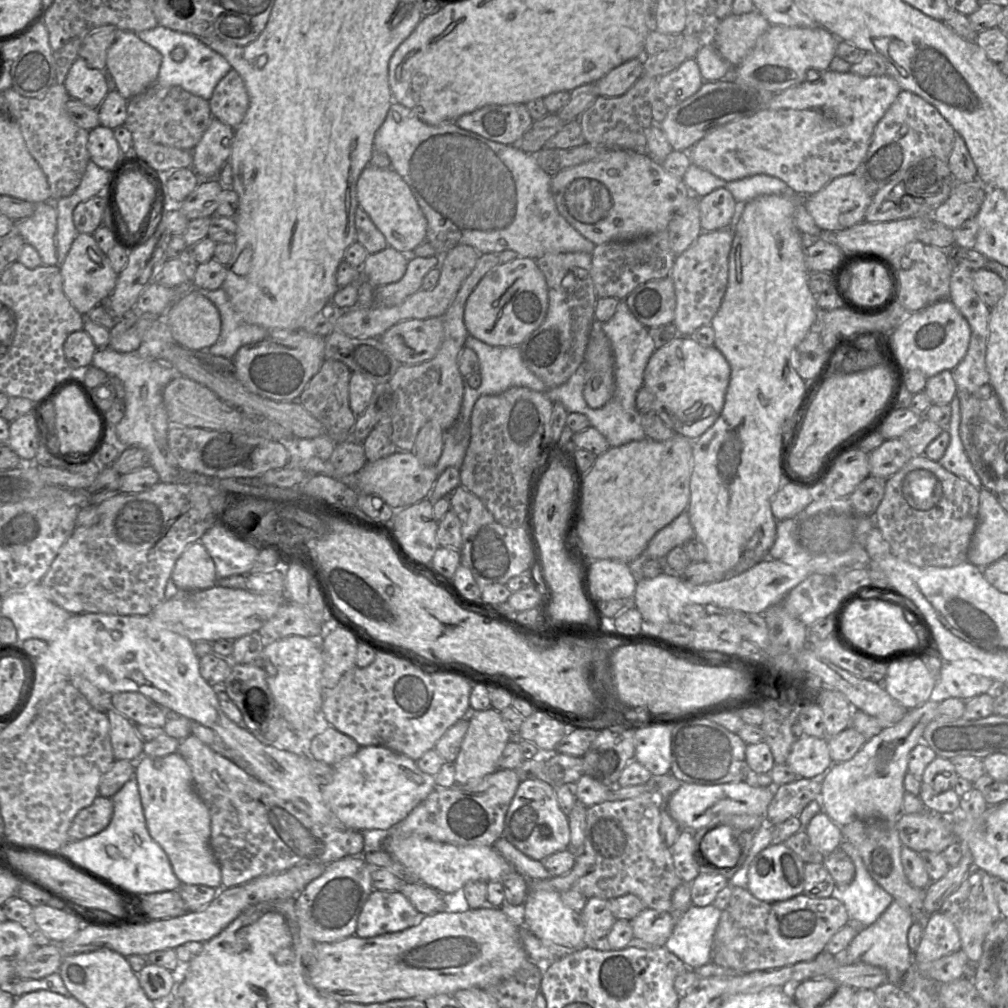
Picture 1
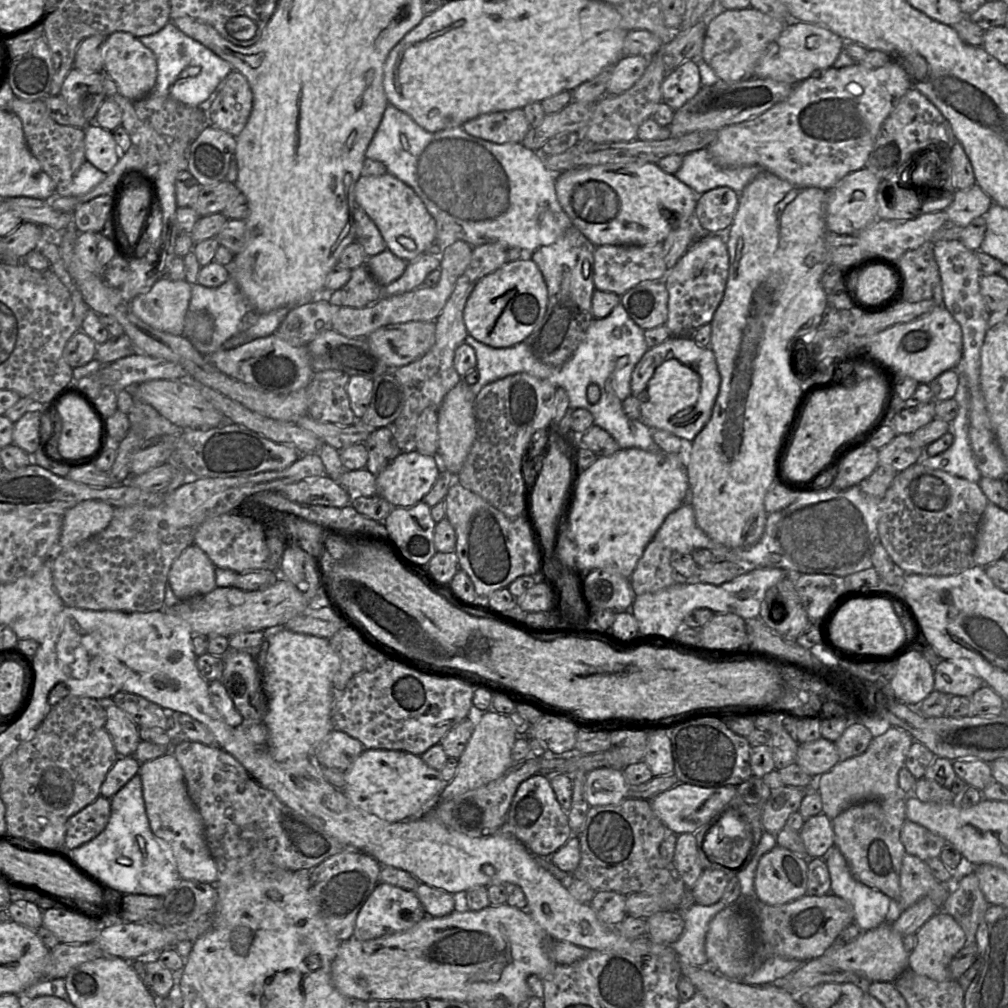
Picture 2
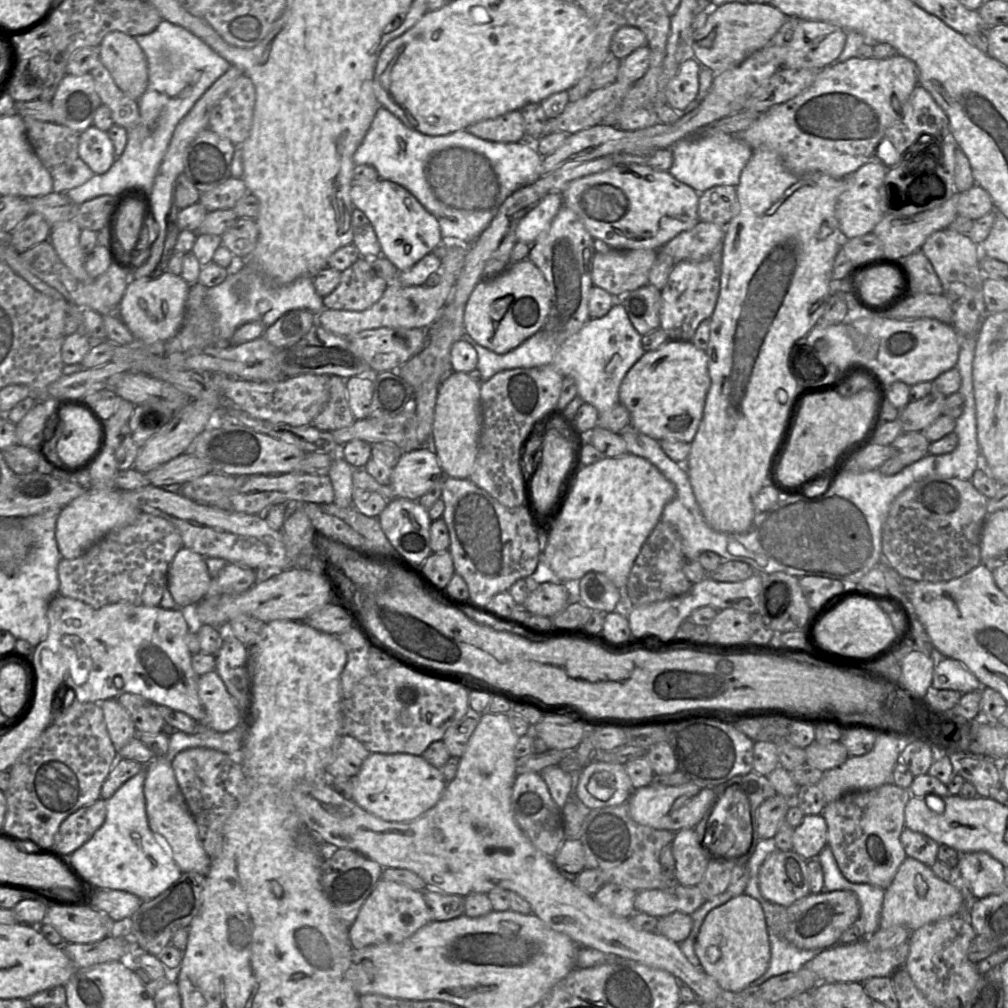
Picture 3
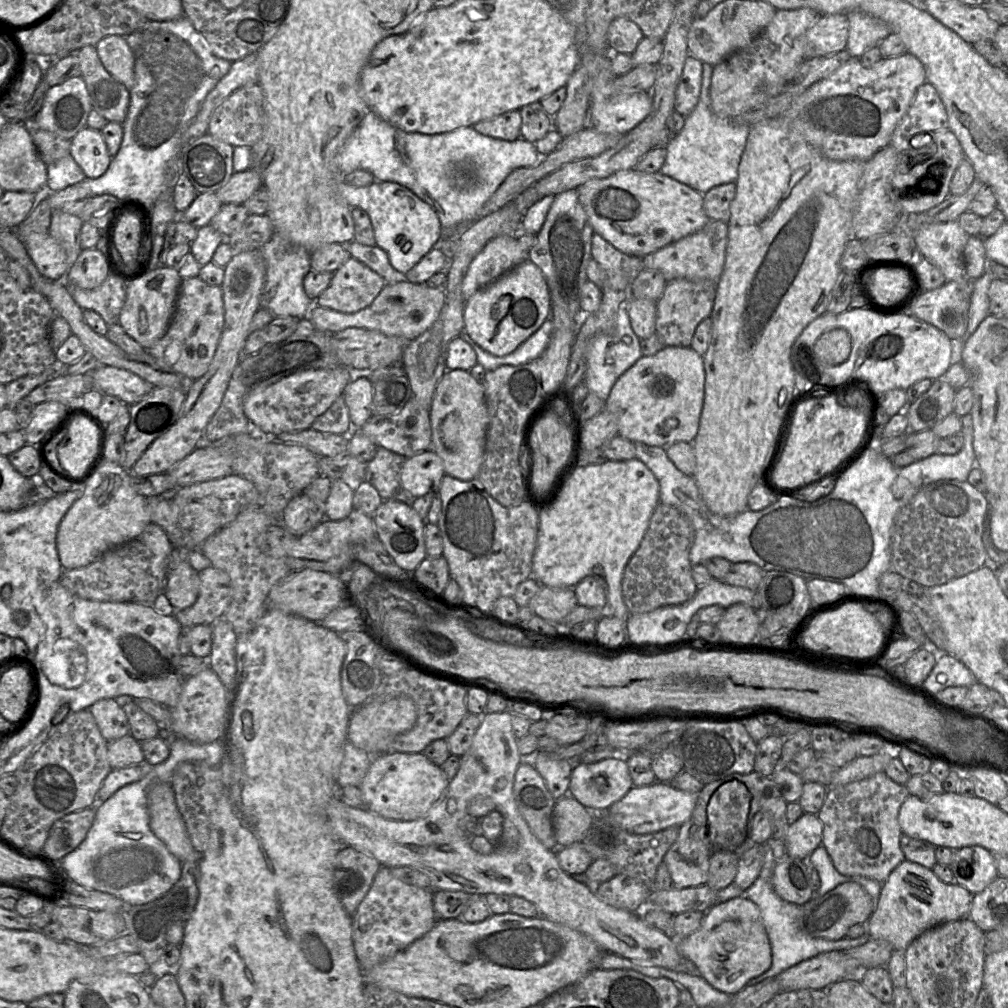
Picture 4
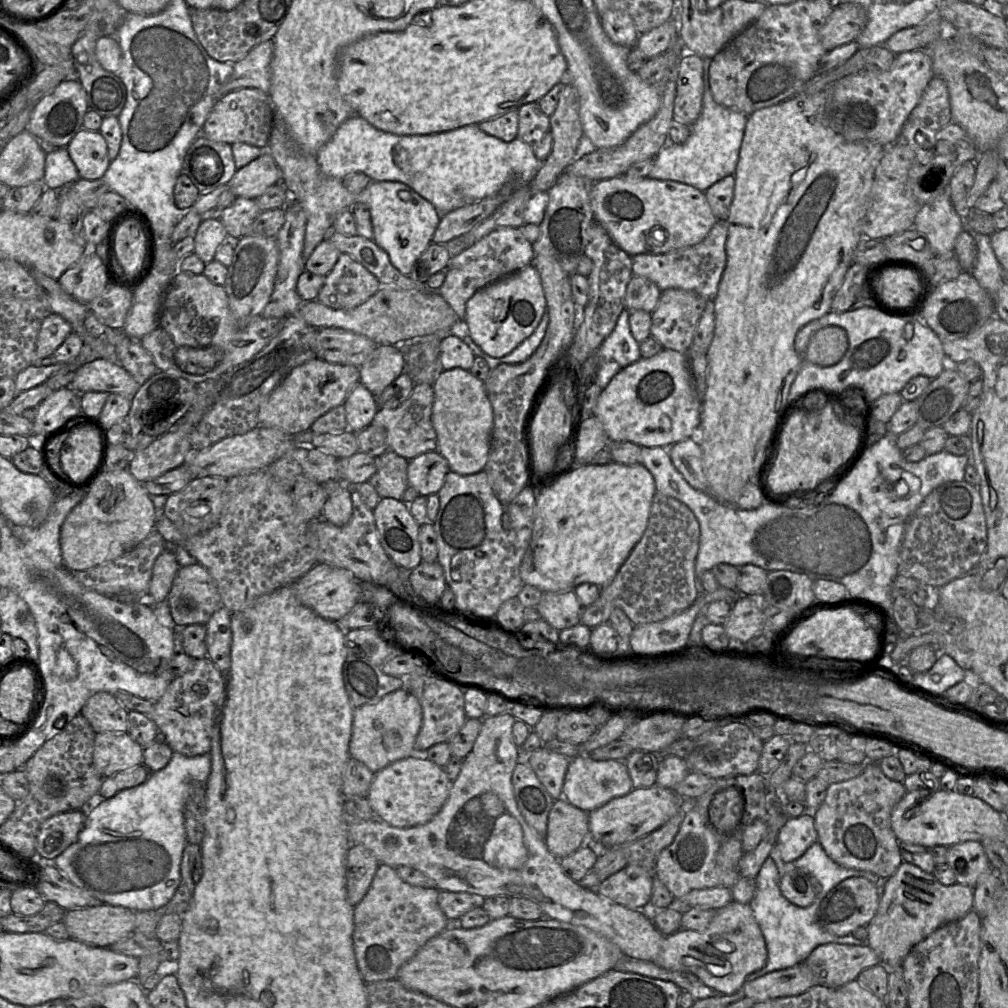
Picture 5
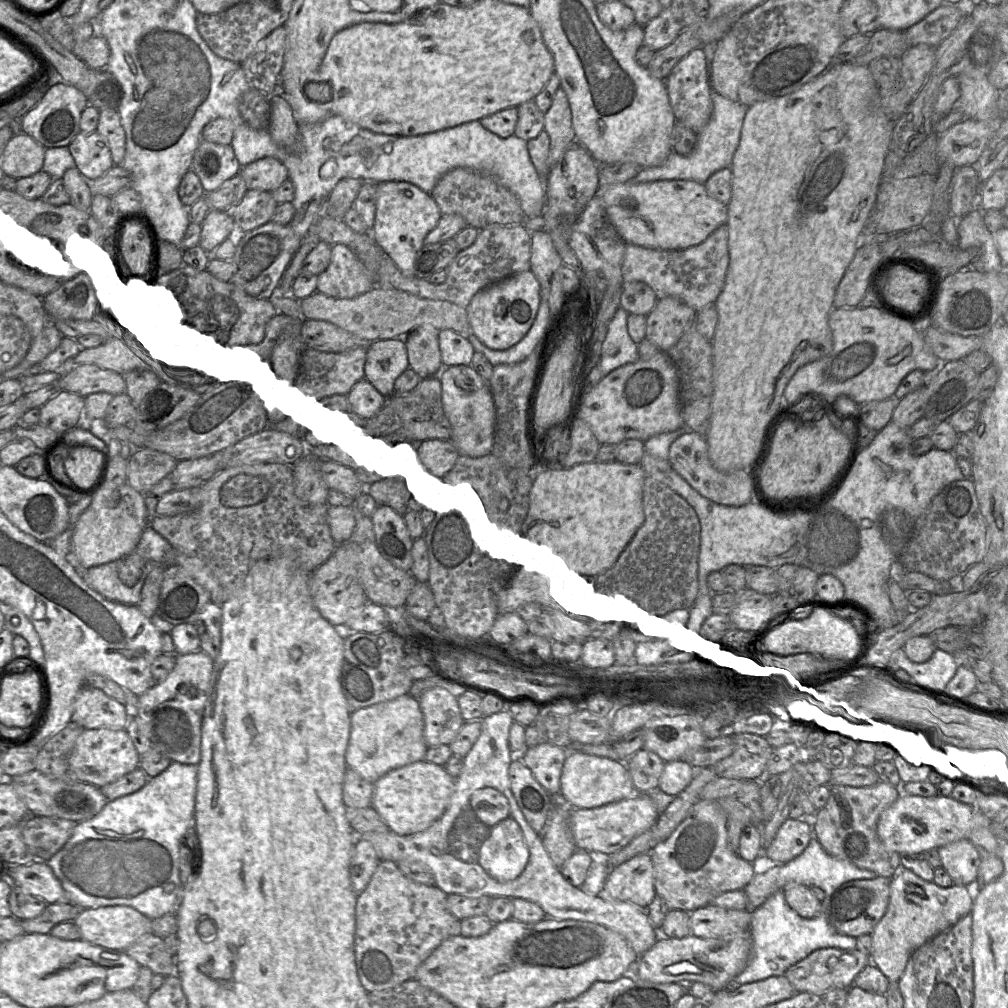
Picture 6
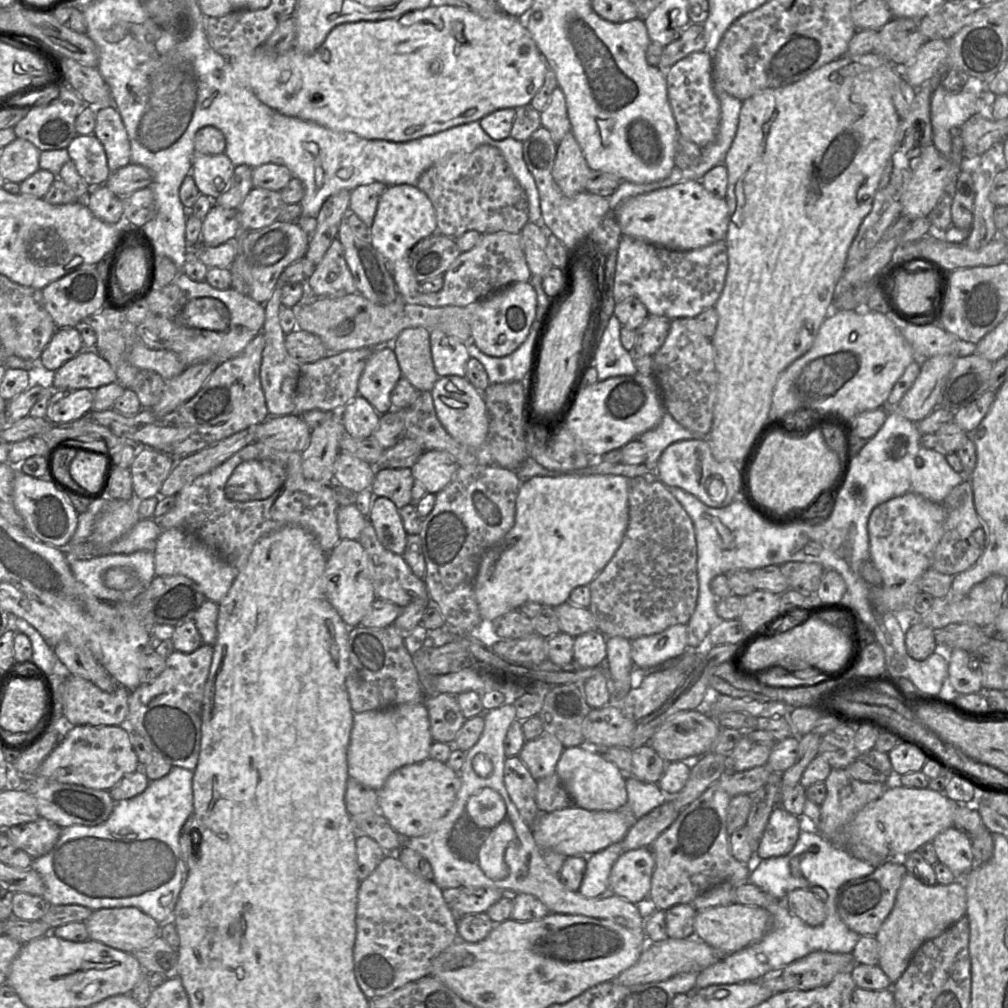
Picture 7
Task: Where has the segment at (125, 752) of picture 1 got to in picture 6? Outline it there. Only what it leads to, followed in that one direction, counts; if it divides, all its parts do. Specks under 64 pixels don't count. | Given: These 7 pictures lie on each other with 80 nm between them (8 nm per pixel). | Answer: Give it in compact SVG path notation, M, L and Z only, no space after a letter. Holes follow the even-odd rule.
M84 685L74 699L71 721L84 729L126 729L129 715L124 704L98 688Z

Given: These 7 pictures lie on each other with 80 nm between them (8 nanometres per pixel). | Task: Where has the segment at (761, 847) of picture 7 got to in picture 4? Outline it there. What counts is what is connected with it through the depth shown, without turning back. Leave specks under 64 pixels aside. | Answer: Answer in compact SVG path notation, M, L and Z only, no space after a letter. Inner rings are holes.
M803 813L788 827L784 845L789 857L804 859L822 842L823 825L817 814Z

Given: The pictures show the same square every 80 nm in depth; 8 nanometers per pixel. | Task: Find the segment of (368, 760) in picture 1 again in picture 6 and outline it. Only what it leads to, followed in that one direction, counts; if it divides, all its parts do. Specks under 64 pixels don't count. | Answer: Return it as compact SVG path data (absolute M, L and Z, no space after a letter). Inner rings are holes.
M424 760L393 769L373 785L372 807L389 830L401 835L412 835L426 830L446 810L454 790L455 779L440 766Z

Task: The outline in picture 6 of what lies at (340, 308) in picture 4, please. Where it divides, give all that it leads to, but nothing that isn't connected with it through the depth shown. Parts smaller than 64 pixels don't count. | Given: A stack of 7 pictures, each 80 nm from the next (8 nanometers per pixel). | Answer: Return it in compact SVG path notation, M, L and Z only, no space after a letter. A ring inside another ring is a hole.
M343 244L331 246L328 267L317 276L316 292L351 301L375 287L375 280L355 253Z

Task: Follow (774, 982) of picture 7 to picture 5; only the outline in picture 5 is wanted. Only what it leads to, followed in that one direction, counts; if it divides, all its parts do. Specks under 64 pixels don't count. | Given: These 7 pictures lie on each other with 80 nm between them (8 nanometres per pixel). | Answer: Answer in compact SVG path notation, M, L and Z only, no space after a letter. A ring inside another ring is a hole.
M829 943L815 948L800 964L812 972L817 985L837 989L856 980L863 970L881 964L881 960L868 944Z

